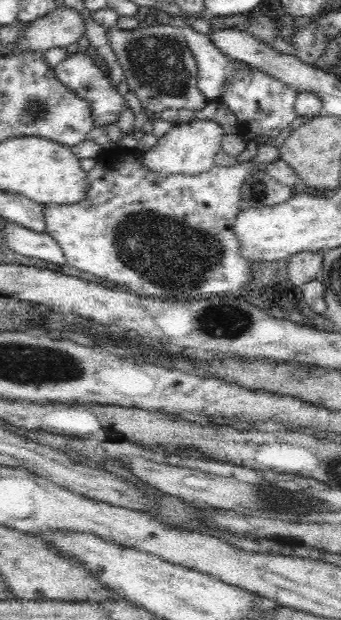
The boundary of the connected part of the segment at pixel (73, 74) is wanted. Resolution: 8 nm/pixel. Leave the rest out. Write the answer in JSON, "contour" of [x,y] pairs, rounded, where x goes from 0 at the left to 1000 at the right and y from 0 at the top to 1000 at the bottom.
{"contour":[[[220,85],[208,92],[196,92],[191,98],[179,98],[161,111],[155,111],[167,131],[179,131],[191,140],[202,140],[226,156],[238,156],[243,163],[255,163],[267,169],[267,185],[284,205],[314,205],[326,198],[349,195],[349,182],[361,176],[378,176],[372,156],[355,156],[337,144],[337,137],[326,134],[326,124],[308,124],[308,118],[279,105],[279,92],[261,85]]]}

